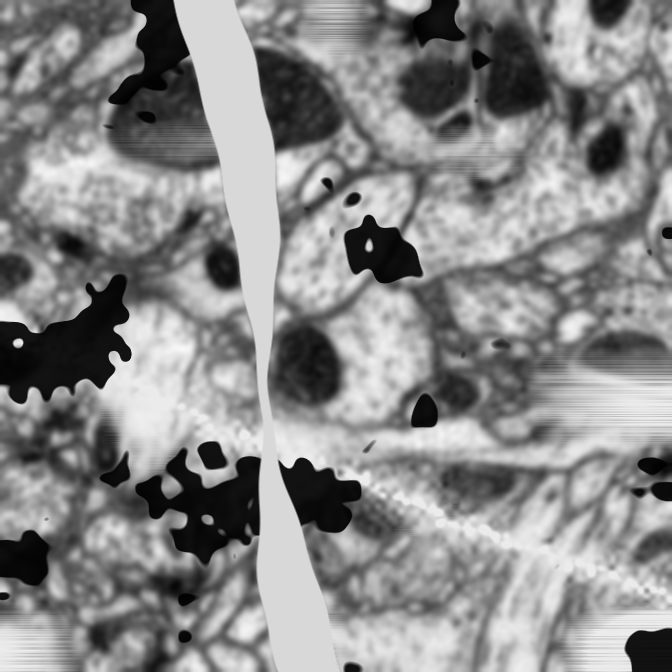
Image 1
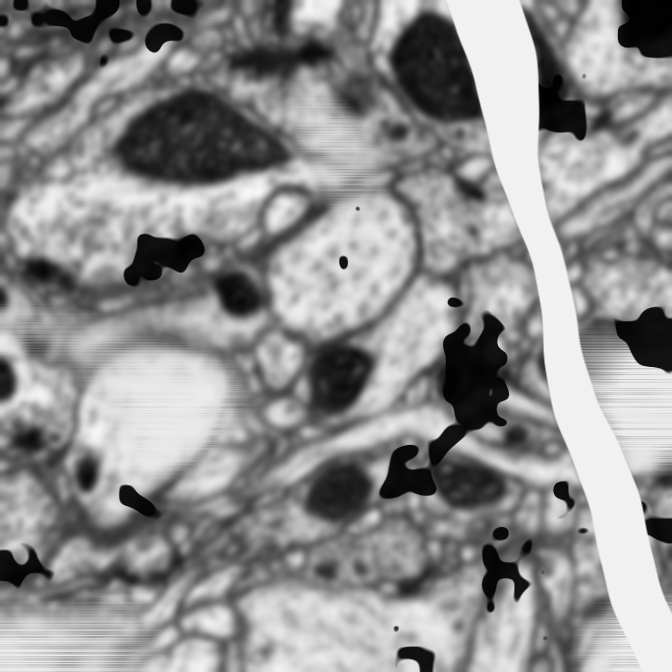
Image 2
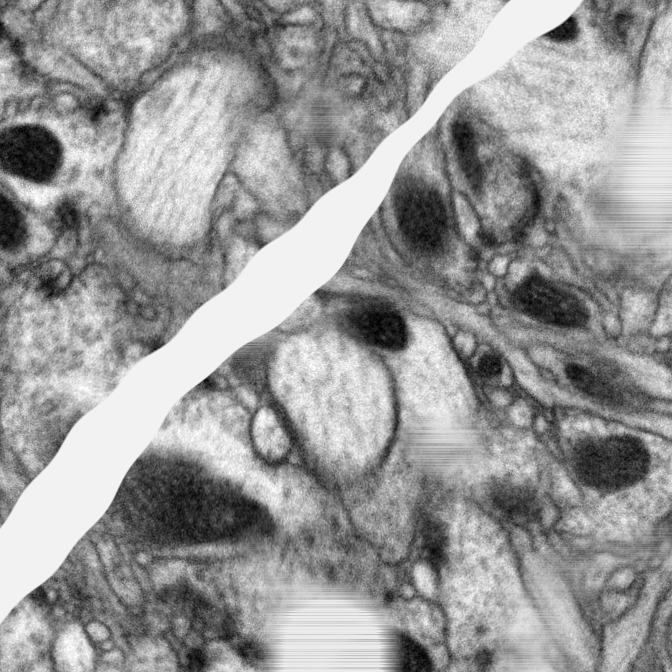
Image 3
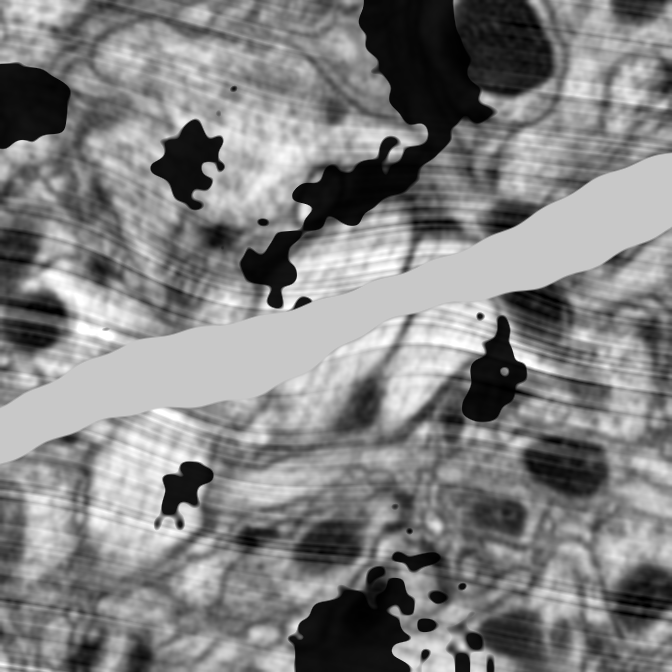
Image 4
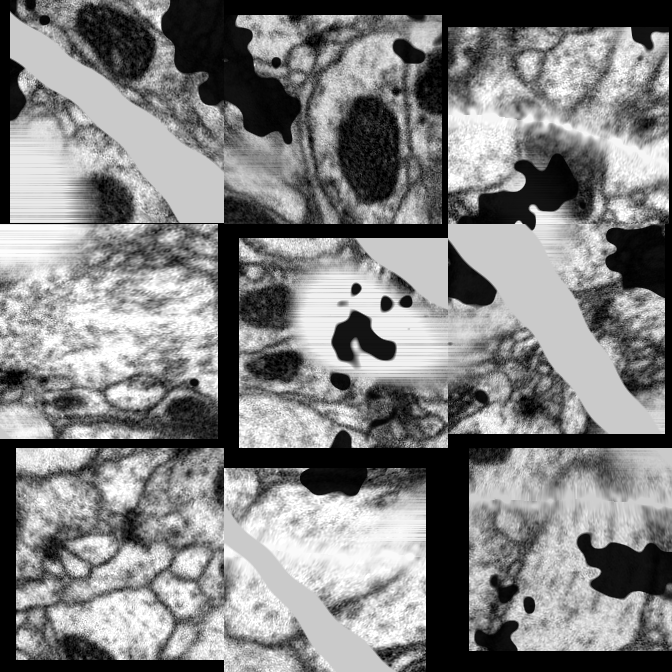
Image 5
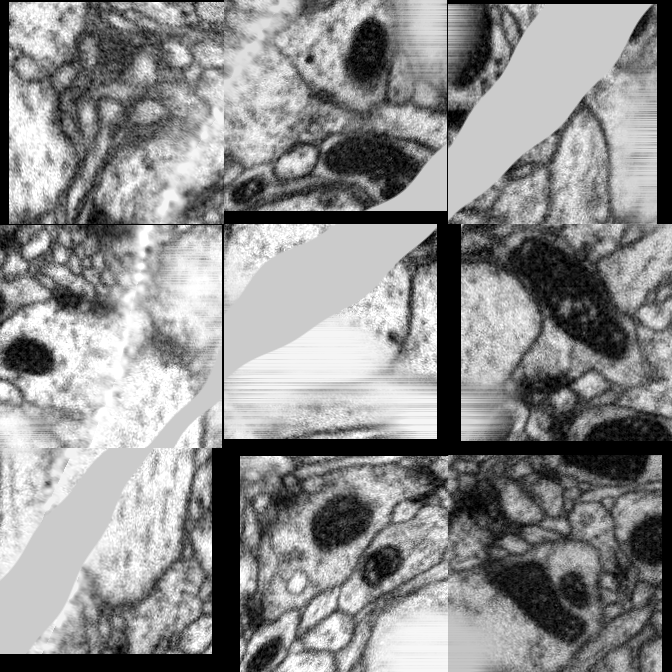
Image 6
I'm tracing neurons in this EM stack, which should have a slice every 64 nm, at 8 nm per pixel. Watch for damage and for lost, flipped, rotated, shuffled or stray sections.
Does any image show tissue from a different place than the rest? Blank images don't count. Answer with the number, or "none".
none

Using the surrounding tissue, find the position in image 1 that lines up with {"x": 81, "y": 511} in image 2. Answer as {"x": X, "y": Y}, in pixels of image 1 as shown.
{"x": 106, "y": 495}

